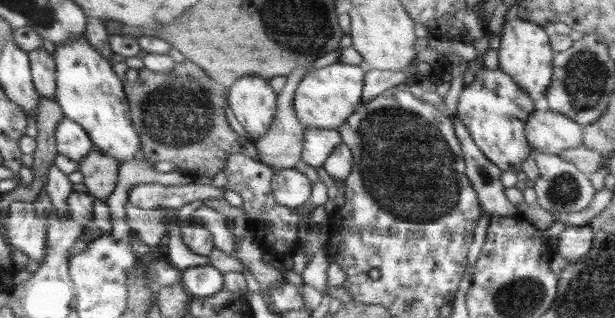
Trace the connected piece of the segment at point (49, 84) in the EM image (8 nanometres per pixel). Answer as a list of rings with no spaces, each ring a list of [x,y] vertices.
[[[44,47],[29,52],[29,63],[32,65],[32,79],[41,96],[55,98],[57,87],[55,81],[55,60]]]

